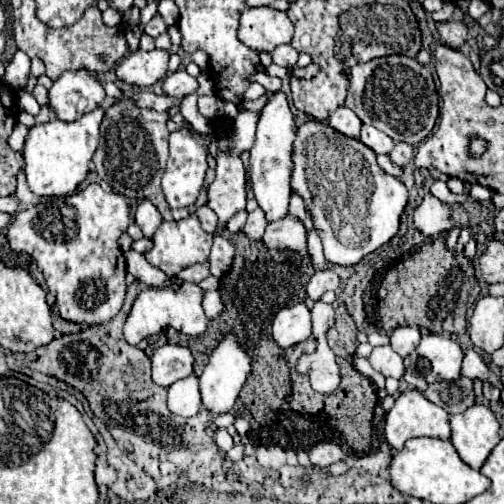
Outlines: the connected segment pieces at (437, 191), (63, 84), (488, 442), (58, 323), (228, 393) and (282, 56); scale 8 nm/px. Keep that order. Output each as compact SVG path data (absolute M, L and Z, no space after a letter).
M436 180L432 184L430 192L432 192L432 196L436 196L440 202L446 202L446 204L458 204L458 202L466 202L468 200L468 196L464 196L464 194L454 194L448 188L448 184L442 182L442 180Z
M64 72L50 88L50 110L62 122L74 122L100 108L104 98L102 84L90 72Z
M474 404L462 414L450 416L452 446L474 470L480 470L494 446L502 440L500 424L488 406Z
M54 306L52 309L53 327L58 334L76 334L80 330L78 324L72 324L72 322L66 322L60 317L57 308Z
M234 330L226 332L216 350L210 354L210 362L206 364L202 376L200 376L200 392L202 392L202 404L214 414L226 414L232 410L242 386L246 384L248 376L252 372L252 356L242 346L238 334Z
M284 44L284 46L278 46L278 48L272 52L272 60L274 60L274 64L278 64L278 66L292 68L292 66L296 66L296 62L298 62L298 52L296 52L290 44Z

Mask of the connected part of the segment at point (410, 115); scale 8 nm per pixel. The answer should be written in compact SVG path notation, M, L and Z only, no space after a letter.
M390 54L386 60L374 58L370 62L356 64L346 70L346 76L348 96L344 106L354 110L364 124L376 126L394 142L408 142L412 146L422 142L432 132L438 118L438 94L430 68L418 64L414 58Z

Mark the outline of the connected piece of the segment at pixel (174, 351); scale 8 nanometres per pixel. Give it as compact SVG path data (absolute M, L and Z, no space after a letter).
M166 344L152 352L152 380L164 388L192 374L194 358L186 346Z

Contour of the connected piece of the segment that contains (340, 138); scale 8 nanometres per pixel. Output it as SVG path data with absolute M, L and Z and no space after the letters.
M308 120L296 132L292 160L294 160L292 190L306 196L306 204L310 208L314 228L322 238L324 256L330 264L356 266L366 254L378 250L380 246L384 246L396 236L400 228L400 216L404 212L404 206L408 204L408 188L394 176L386 174L376 164L376 154L368 146L364 146L360 140L348 138L332 130L324 122Z

